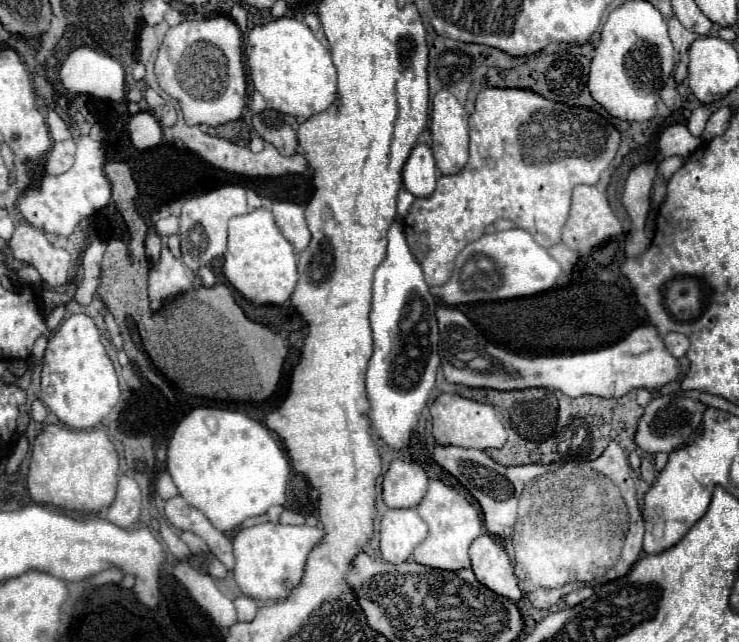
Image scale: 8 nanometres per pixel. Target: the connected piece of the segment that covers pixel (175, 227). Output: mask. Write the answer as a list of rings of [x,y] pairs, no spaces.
[[[179,217],[159,219],[159,221],[155,223],[155,229],[157,229],[161,235],[171,235],[171,233],[177,233],[177,231],[179,231]]]

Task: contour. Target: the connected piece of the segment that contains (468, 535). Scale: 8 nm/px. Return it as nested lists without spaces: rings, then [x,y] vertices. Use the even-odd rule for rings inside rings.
[[[431,481],[427,495],[417,507],[417,513],[427,521],[429,535],[423,543],[415,547],[413,559],[421,565],[445,569],[445,571],[457,571],[471,567],[469,559],[469,545],[473,539],[483,535],[483,521],[479,517],[479,511],[467,501],[466,497],[459,495],[453,487],[443,485],[441,481]]]

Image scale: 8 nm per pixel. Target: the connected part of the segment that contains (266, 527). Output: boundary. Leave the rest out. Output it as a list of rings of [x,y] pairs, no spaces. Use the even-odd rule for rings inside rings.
[[[283,511],[275,523],[271,523],[267,513],[263,515],[265,515],[265,521],[261,525],[241,529],[233,537],[233,547],[235,547],[233,577],[239,589],[243,591],[243,595],[259,601],[277,601],[277,599],[285,599],[287,593],[301,581],[305,559],[309,551],[321,541],[323,529],[319,529],[319,526],[311,527],[302,513],[305,523],[301,525],[283,523]]]

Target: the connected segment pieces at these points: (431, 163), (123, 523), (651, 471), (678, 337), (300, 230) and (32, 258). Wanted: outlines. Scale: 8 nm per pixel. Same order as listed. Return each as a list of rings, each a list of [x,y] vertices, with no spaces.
[[[419,143],[411,151],[411,155],[403,167],[405,189],[417,197],[427,197],[435,191],[437,177],[439,177],[439,169],[437,169],[431,147],[425,143]]]
[[[129,475],[119,477],[117,497],[107,509],[107,519],[119,527],[133,527],[141,513],[141,489]]]
[[[643,457],[643,459],[641,459],[641,477],[643,477],[643,481],[647,481],[649,485],[651,485],[653,479],[655,479],[655,467],[653,467],[653,461],[651,461],[649,457]]]
[[[667,333],[663,337],[663,341],[665,341],[669,353],[673,357],[677,357],[677,359],[683,357],[687,353],[687,349],[689,349],[689,339],[687,339],[687,335],[681,335],[681,333]]]
[[[273,201],[271,213],[275,217],[277,227],[281,229],[283,237],[295,247],[295,251],[303,251],[307,247],[307,241],[311,239],[311,233],[305,223],[303,207],[295,201]]]
[[[19,223],[9,241],[15,259],[33,265],[51,287],[65,285],[71,269],[71,255],[49,243],[45,233],[33,225]]]

